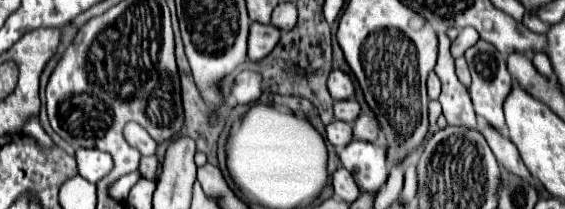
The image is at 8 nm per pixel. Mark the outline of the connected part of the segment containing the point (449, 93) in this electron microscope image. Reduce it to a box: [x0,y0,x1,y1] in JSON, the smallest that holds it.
[434,32,476,128]

